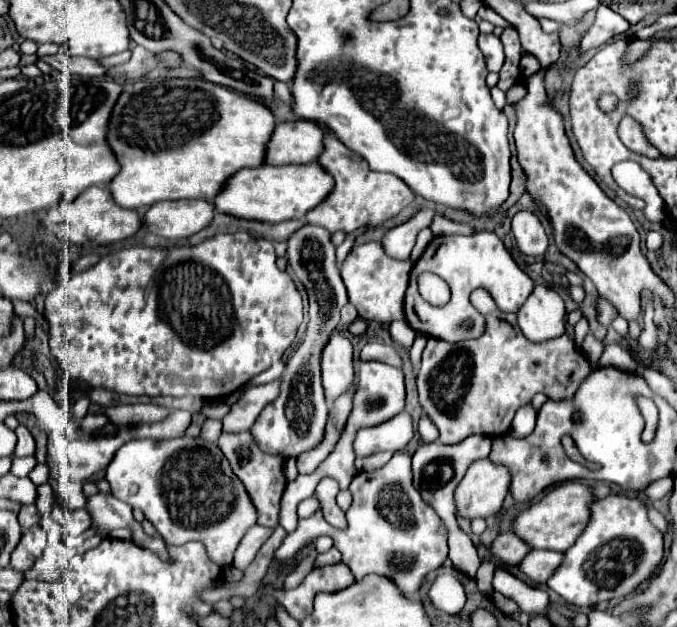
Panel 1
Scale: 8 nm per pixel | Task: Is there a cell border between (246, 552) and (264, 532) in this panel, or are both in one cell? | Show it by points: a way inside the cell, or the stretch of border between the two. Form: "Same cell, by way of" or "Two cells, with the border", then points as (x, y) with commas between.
Same cell, by way of (251, 539)

